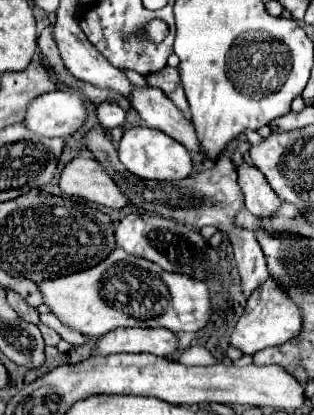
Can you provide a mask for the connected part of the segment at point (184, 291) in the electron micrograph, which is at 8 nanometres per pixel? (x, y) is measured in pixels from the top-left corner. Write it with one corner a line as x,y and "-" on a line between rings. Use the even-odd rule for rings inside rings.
116,248
116,252
96,268
46,280
38,286
44,294
44,302
62,324
92,338
100,338
116,328
132,326
164,326
172,332
198,332
208,324
214,312
206,282
164,272
158,264
128,256
122,248

